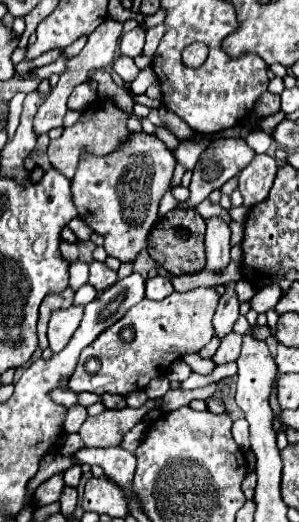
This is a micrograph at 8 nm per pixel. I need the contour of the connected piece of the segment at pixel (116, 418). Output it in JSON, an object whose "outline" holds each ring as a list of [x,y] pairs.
{"outline":[[[149,399],[137,409],[105,409],[95,417],[87,417],[81,425],[81,439],[85,447],[117,447],[127,431],[131,431],[148,411],[156,407],[156,401]]]}

